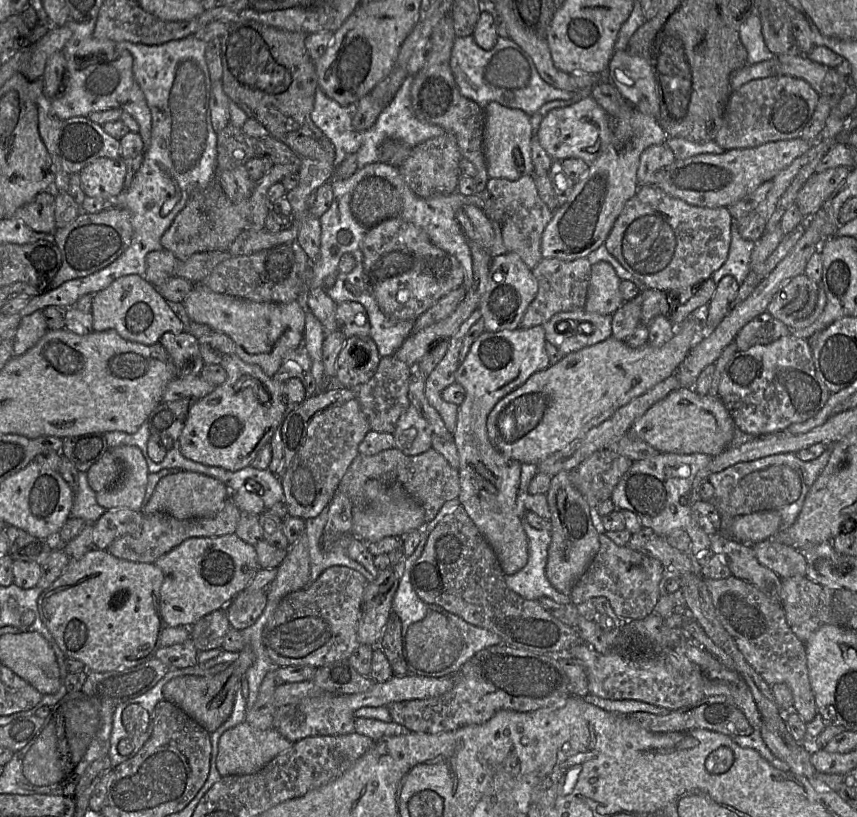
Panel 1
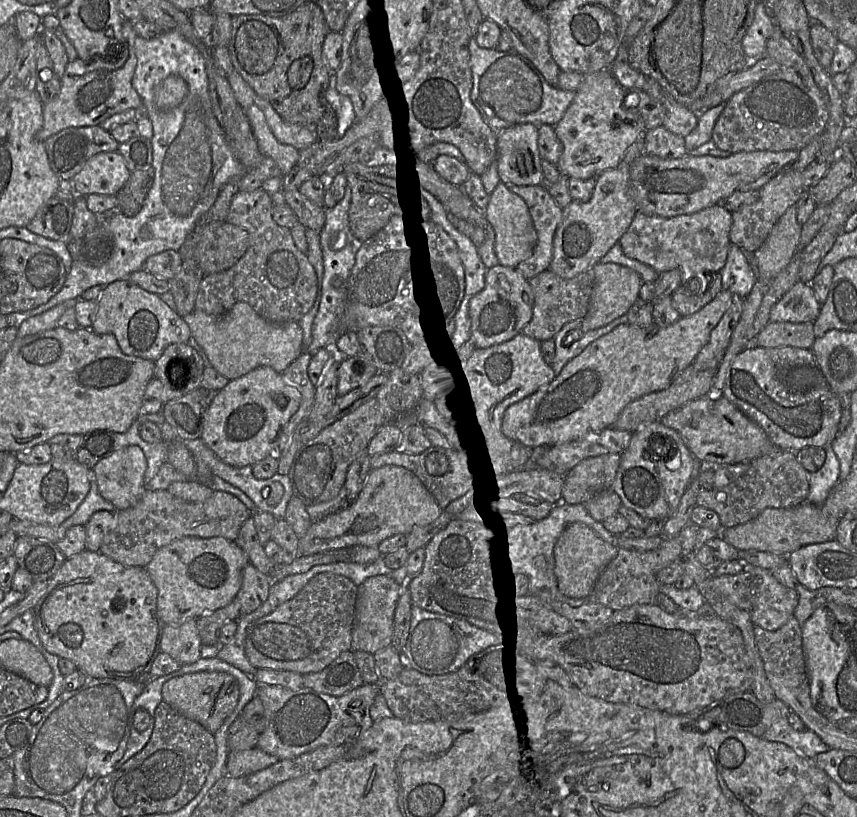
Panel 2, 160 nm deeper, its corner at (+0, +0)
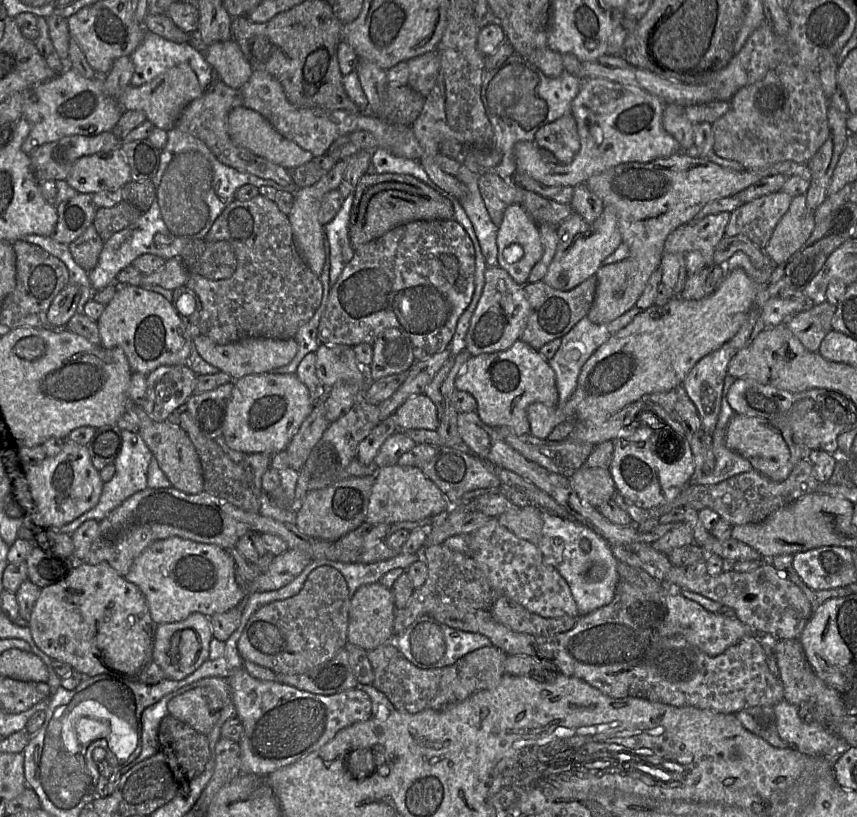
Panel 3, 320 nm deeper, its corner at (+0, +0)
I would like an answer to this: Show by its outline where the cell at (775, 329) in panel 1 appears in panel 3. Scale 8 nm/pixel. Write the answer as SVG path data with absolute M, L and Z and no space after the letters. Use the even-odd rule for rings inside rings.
M828 302L790 316L785 324L809 352L818 352L824 337L832 330L836 306Z

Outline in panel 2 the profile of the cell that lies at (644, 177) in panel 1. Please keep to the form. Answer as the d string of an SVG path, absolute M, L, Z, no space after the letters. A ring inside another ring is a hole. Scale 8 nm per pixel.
M662 125L647 130L643 134L644 154L662 159L677 159L688 151L684 137L674 134Z

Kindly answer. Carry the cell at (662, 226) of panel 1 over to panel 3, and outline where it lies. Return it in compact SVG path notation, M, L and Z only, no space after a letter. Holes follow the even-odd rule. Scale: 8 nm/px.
M721 212L704 217L699 221L690 221L673 230L664 243L664 253L686 254L699 251L706 265L714 265L714 251L725 236L730 220L730 212Z

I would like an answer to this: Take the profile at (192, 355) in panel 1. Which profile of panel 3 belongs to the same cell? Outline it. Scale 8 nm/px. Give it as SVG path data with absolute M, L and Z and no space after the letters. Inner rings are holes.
M164 365L147 375L147 394L142 408L152 420L167 421L168 416L178 407L184 405L193 395L197 375L189 365Z

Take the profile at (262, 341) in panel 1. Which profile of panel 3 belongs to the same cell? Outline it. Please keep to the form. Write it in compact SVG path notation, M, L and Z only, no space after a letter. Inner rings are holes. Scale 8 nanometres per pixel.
M199 334L193 338L193 345L209 364L232 377L232 381L250 374L262 374L287 365L297 353L295 338L285 340L272 338L246 338L229 344L216 344L207 336Z

